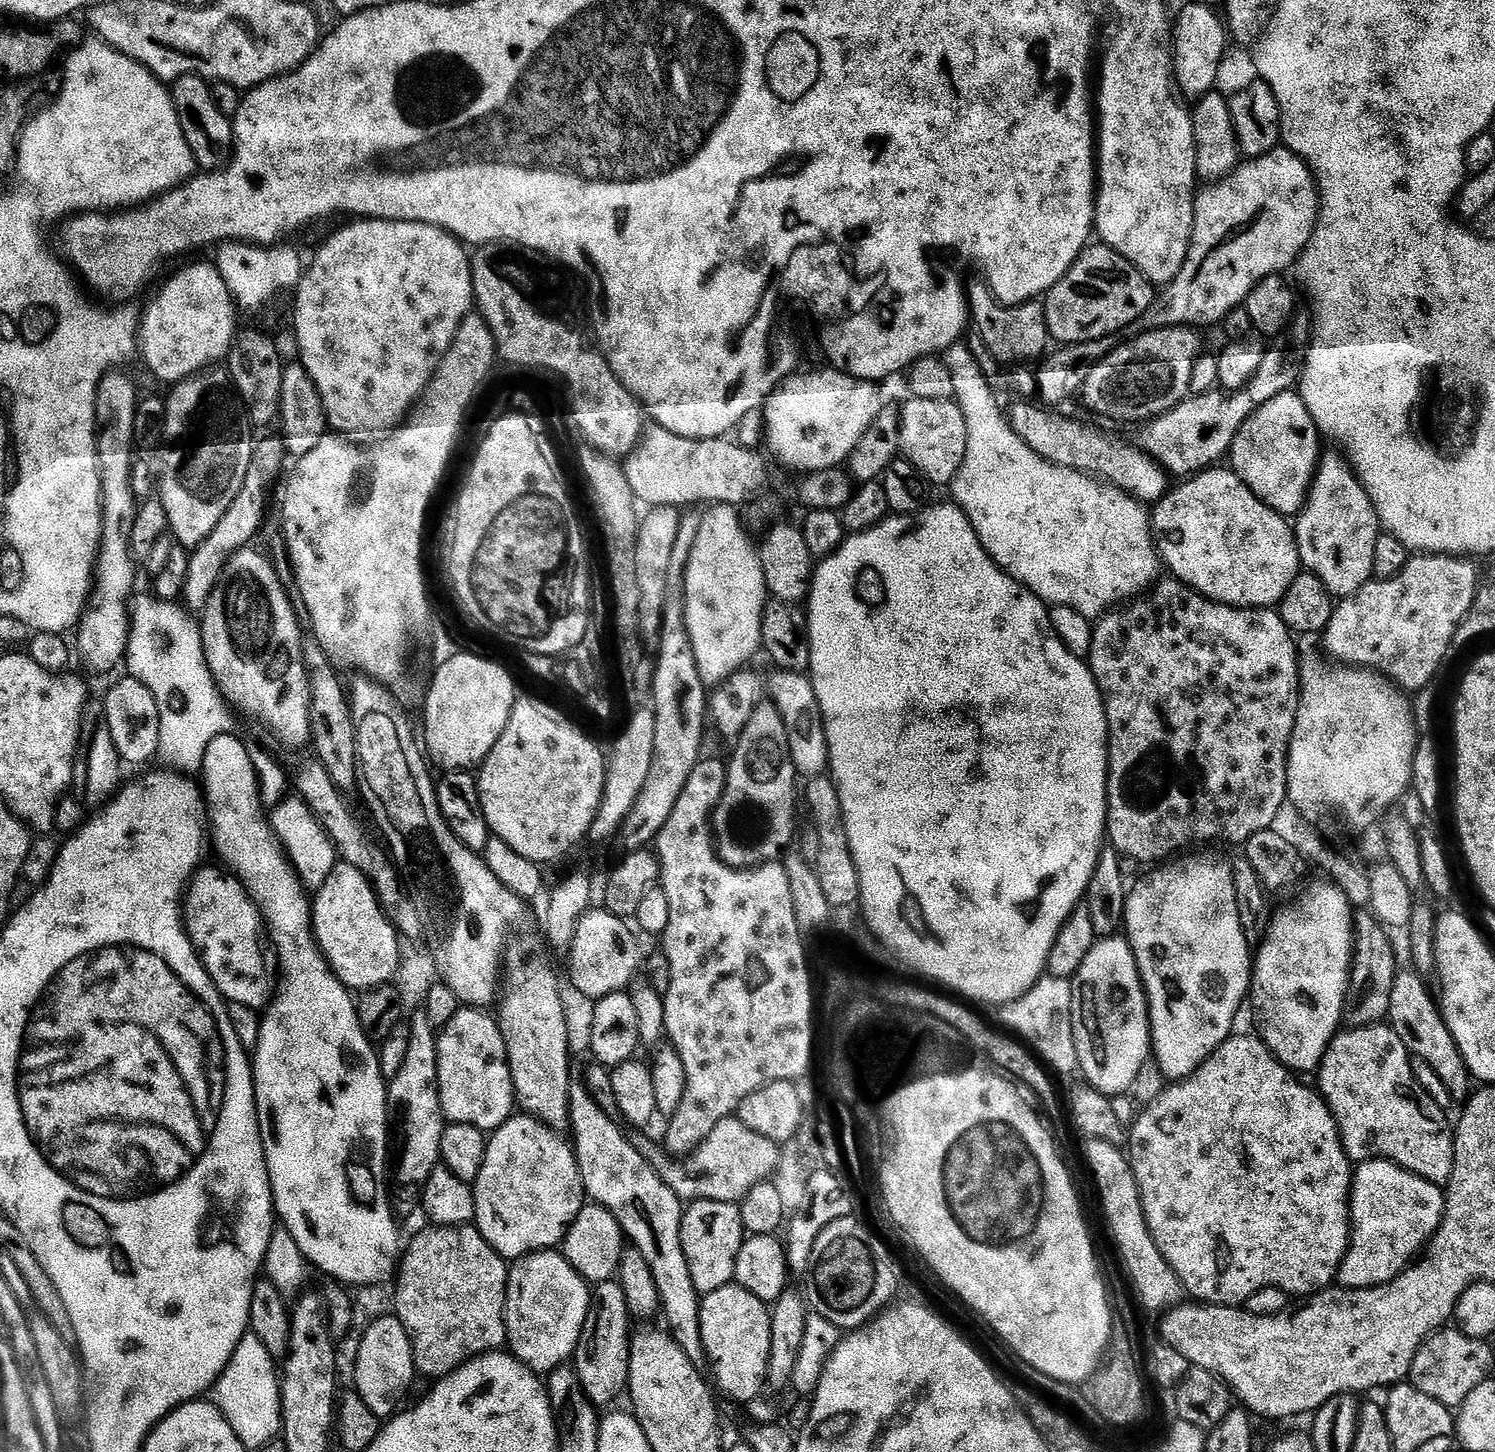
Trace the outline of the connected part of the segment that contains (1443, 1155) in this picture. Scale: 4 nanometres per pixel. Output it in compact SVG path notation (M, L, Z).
M1387 1023L1352 1026L1349 1032L1337 1032L1324 1051L1324 1059L1320 1061L1318 1069L1318 1091L1340 1127L1340 1141L1349 1160L1392 1160L1398 1166L1444 1186L1454 1170L1454 1128L1451 1123L1448 1125L1443 1110L1432 1101L1431 1094L1416 1081L1412 1064L1413 1057L1402 1038L1398 1038Z

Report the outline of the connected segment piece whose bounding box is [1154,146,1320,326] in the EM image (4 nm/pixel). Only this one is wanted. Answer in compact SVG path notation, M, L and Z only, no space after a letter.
M1283 146L1271 148L1264 156L1253 156L1245 159L1236 165L1227 176L1217 179L1209 188L1201 187L1197 191L1194 199L1194 226L1192 227L1192 241L1188 247L1188 257L1182 266L1182 270L1174 277L1171 284L1159 293L1158 303L1154 312L1160 315L1159 323L1164 326L1197 326L1196 324L1216 324L1219 325L1230 315L1235 308L1241 307L1247 301L1249 294L1254 290L1254 286L1267 276L1280 276L1288 267L1295 265L1304 252L1304 248L1310 242L1312 232L1316 228L1316 216L1320 213L1320 193L1316 186L1316 177L1312 175L1312 170L1308 163L1301 156L1296 156L1291 150Z

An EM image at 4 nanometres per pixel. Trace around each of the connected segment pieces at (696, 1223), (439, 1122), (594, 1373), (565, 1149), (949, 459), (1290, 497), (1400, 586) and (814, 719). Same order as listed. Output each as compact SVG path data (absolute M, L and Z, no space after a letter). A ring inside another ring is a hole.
M697 1200L684 1213L682 1250L686 1254L686 1266L690 1266L690 1278L697 1292L707 1294L722 1290L736 1278L738 1250L742 1250L746 1239L742 1214L736 1204Z
M418 1010L412 1016L410 1023L410 1050L406 1050L406 1059L398 1074L394 1074L388 1081L389 1105L400 1115L400 1136L404 1139L404 1149L400 1152L400 1165L394 1168L394 1183L390 1188L390 1195L395 1211L401 1217L417 1211L421 1203L424 1187L430 1174L440 1164L440 1147L442 1134L446 1127L442 1098L438 1086L438 1039L437 1029L430 1022L424 1010Z
M615 1279L595 1285L578 1346L574 1350L574 1367L590 1402L597 1406L612 1404L625 1395L630 1374L633 1329L628 1329L628 1299L624 1287Z
M527 1114L509 1116L504 1125L488 1136L486 1162L482 1162L482 1174L478 1174L474 1185L474 1226L482 1234L482 1238L490 1242L494 1251L509 1262L515 1262L532 1252L555 1249L586 1203L582 1174L573 1145L560 1136L563 1135L559 1131L546 1127Z
M912 398L909 401L908 405L900 408L900 447L903 455L918 469L921 477L929 485L951 485L952 481L956 479L966 454L966 418L962 414L959 404L955 399L932 401Z
M1295 391L1278 394L1278 398L1270 398L1262 407L1256 409L1248 421L1238 430L1232 440L1230 449L1230 467L1246 482L1246 486L1266 506L1285 518L1299 516L1308 500L1308 492L1312 489L1312 480L1316 477L1316 466L1322 455L1322 437L1316 428L1314 418L1310 418L1310 410L1306 410L1306 402Z
M1416 554L1398 574L1385 580L1373 578L1362 590L1343 597L1333 607L1332 617L1322 633L1323 651L1333 661L1349 666L1370 668L1384 673L1405 693L1416 694L1429 687L1432 675L1440 668L1448 647L1453 647L1458 626L1468 616L1476 597L1478 572L1471 559L1459 556L1433 556Z
M798 672L775 673L772 680L771 703L778 709L784 719L785 730L788 732L789 748L792 761L801 777L811 778L825 775L829 771L828 739L824 733L824 715L820 712L818 698L812 689L812 681L807 675Z

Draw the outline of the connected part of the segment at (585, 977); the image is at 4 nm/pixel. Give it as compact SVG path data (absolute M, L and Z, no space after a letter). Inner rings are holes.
M603 906L589 907L576 923L572 946L566 953L566 959L573 986L588 999L588 1002L601 1000L606 994L625 991L637 979L636 971L639 968L641 971L642 968L640 944L636 941L637 933L628 932L627 926L623 919L608 912ZM623 964L624 972L620 972Z

